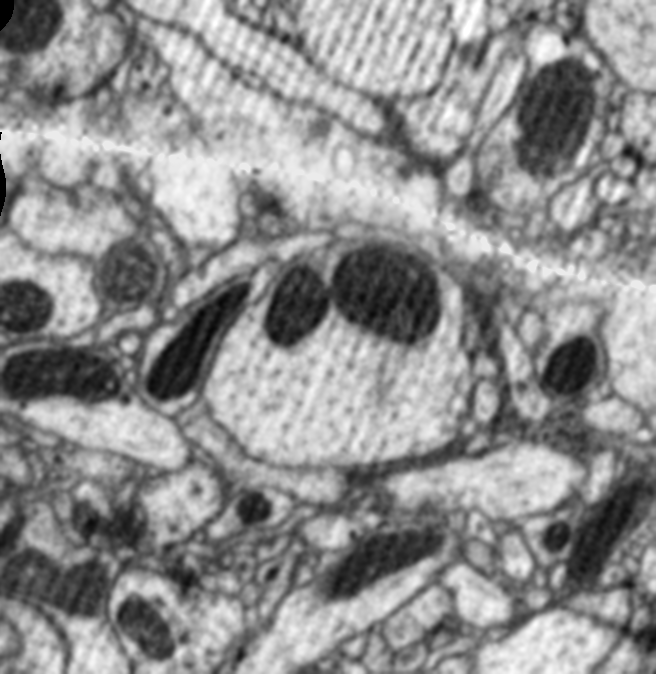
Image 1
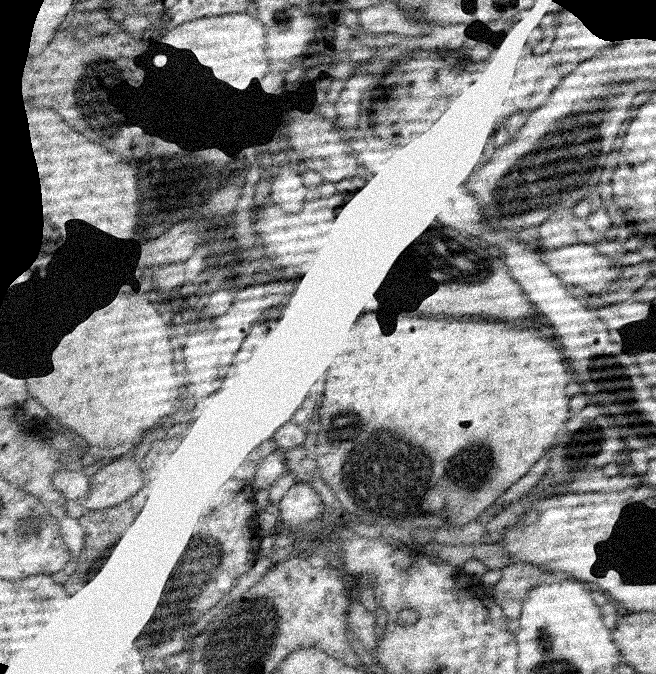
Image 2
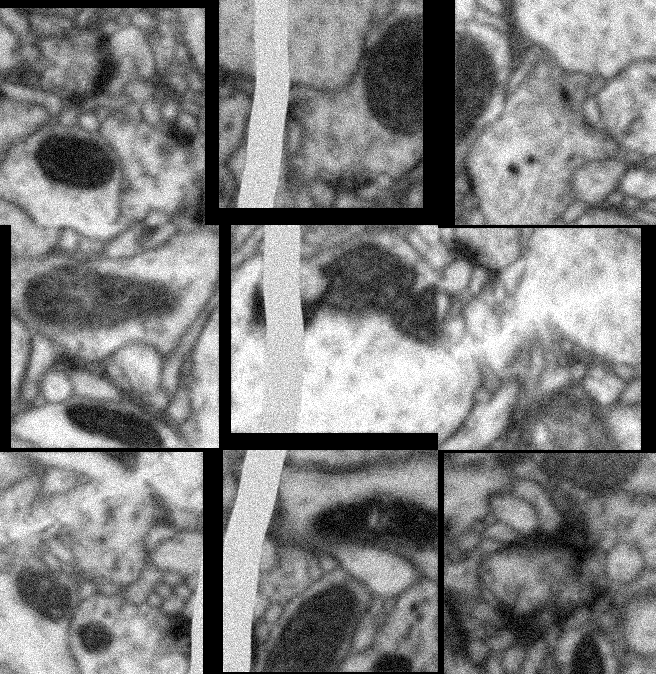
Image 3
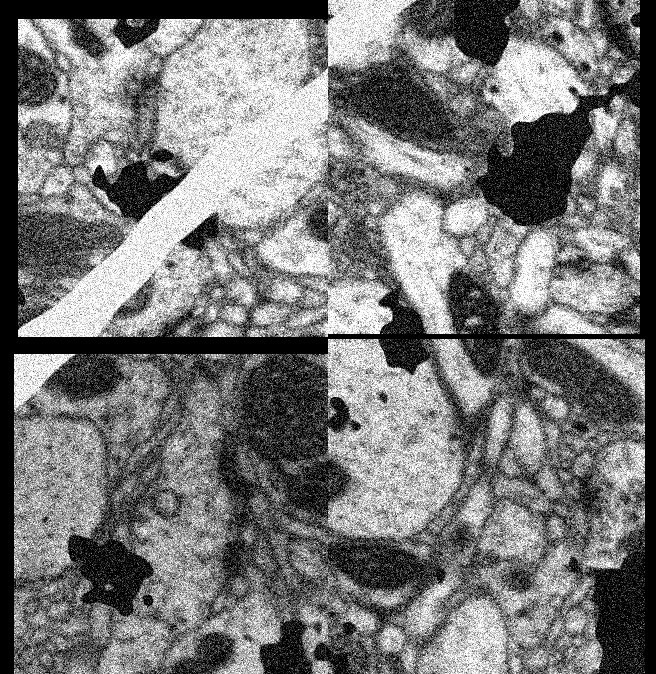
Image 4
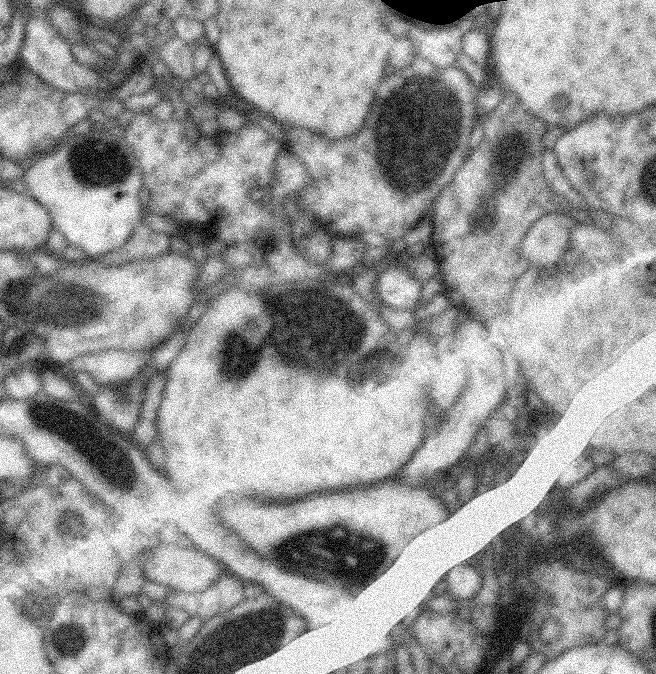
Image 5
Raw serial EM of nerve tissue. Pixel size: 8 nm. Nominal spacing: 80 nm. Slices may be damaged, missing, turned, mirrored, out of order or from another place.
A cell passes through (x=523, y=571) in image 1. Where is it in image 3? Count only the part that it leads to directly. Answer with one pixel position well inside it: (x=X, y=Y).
(x=517, y=513)

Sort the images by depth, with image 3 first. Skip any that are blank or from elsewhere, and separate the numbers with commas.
3, 5, 2, 4, 1

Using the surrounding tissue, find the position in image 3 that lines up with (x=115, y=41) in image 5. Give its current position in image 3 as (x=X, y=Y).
(x=71, y=39)

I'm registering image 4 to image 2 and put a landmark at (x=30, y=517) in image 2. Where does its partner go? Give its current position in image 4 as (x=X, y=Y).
(x=49, y=132)

